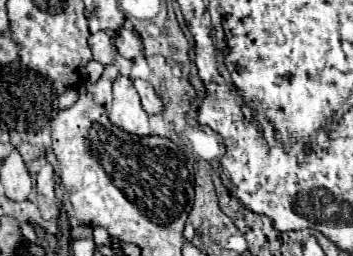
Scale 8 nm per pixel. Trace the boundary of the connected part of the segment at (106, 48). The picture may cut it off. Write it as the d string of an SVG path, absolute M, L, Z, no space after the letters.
M97 31L89 37L89 47L93 51L93 59L103 63L103 65L109 65L113 63L113 43L109 39L109 35L105 31Z

